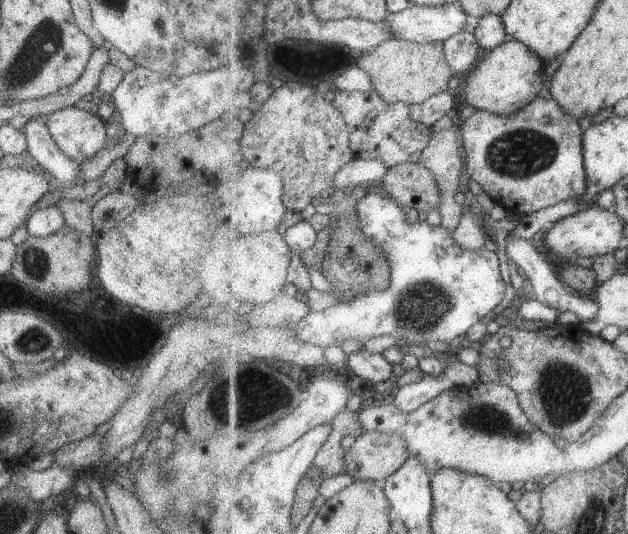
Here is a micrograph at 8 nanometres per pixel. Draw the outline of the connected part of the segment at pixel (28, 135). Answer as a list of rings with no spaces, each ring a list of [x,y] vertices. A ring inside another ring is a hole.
[[[40,116],[27,119],[22,132],[25,136],[26,152],[39,168],[47,170],[64,187],[80,183],[79,165],[59,151],[45,127],[44,118]]]

